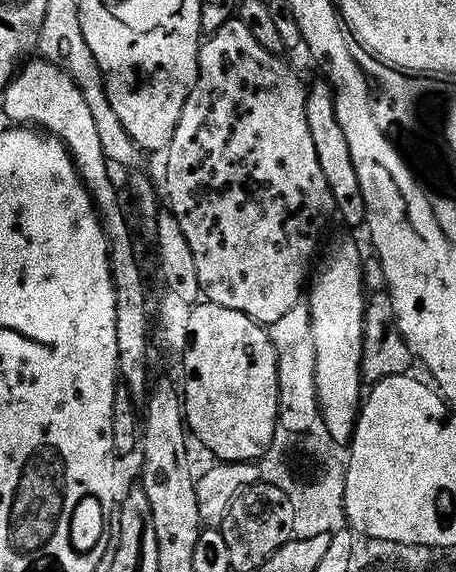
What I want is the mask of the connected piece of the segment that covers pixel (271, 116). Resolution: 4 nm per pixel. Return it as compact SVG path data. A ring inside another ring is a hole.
M234 17L226 25L222 25L222 29L207 36L200 49L200 72L196 78L196 84L182 109L178 129L166 152L166 158L168 158L166 203L172 215L178 217L178 225L182 225L182 233L186 233L186 242L194 253L203 298L214 305L222 305L226 309L246 313L246 317L250 317L255 323L261 325L271 325L282 321L282 317L286 317L286 313L290 313L290 309L294 309L301 302L306 291L306 284L310 279L310 272L313 270L312 258L315 257L316 250L320 247L320 238L323 237L328 222L334 219L336 210L336 202L330 193L330 185L326 185L322 165L318 165L318 149L314 149L314 137L310 137L310 121L306 117L308 91L300 84L299 77L280 58L277 52L266 50L251 35L250 29L242 25L239 17Z

